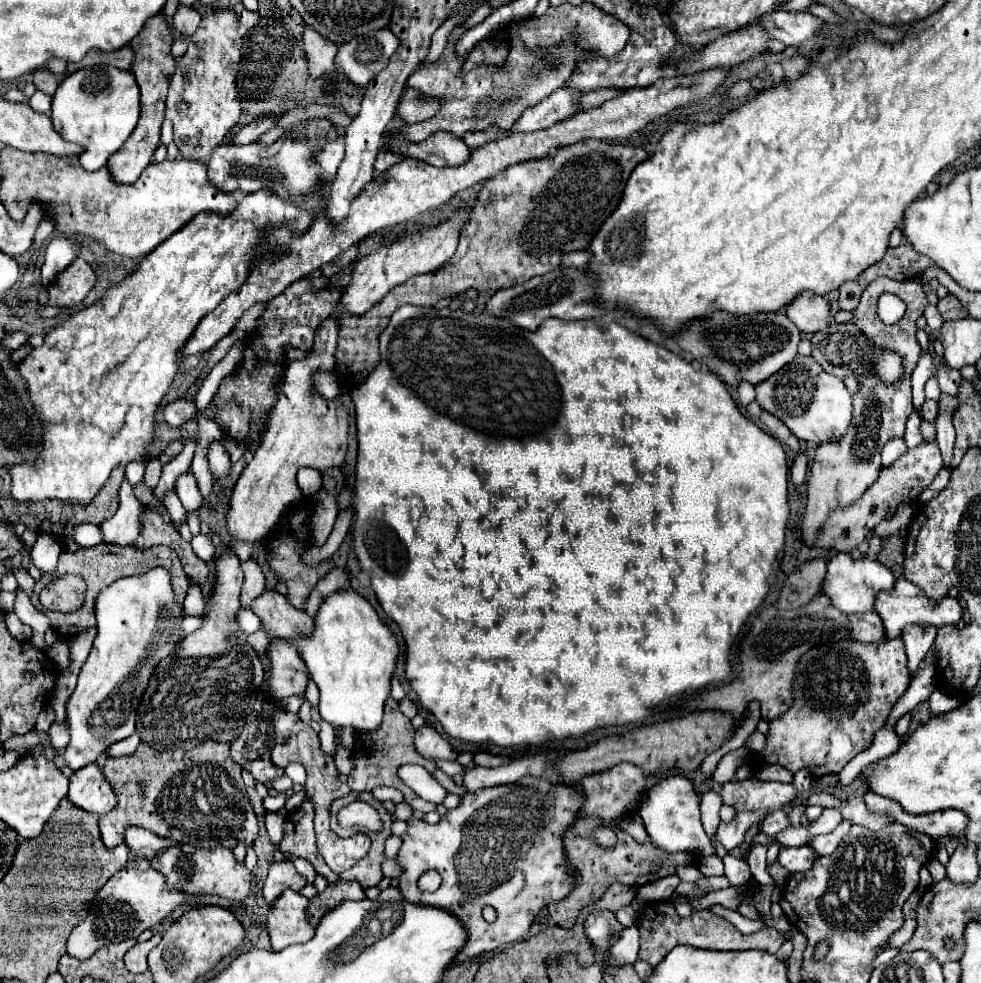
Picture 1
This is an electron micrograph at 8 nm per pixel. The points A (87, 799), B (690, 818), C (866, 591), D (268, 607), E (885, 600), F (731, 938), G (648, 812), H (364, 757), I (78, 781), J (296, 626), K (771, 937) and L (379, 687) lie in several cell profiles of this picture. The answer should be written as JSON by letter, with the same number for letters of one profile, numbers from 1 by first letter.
{"A":1,"B":2,"C":3,"D":4,"E":5,"F":6,"G":2,"H":7,"I":1,"J":4,"K":6,"L":8}

